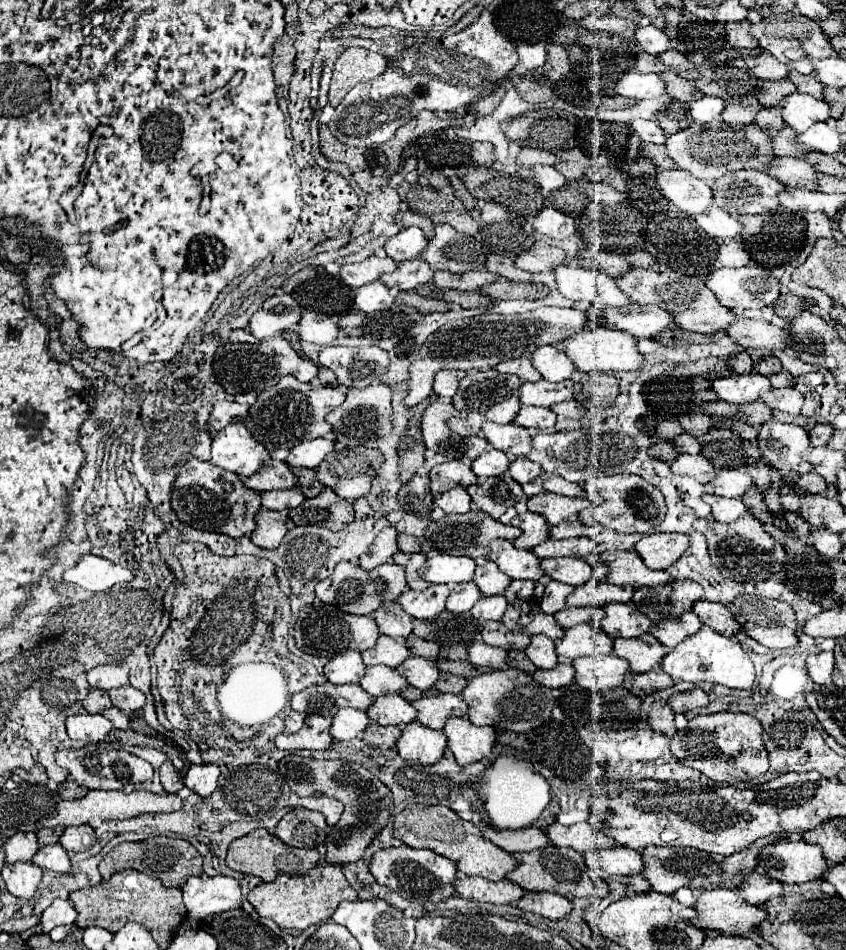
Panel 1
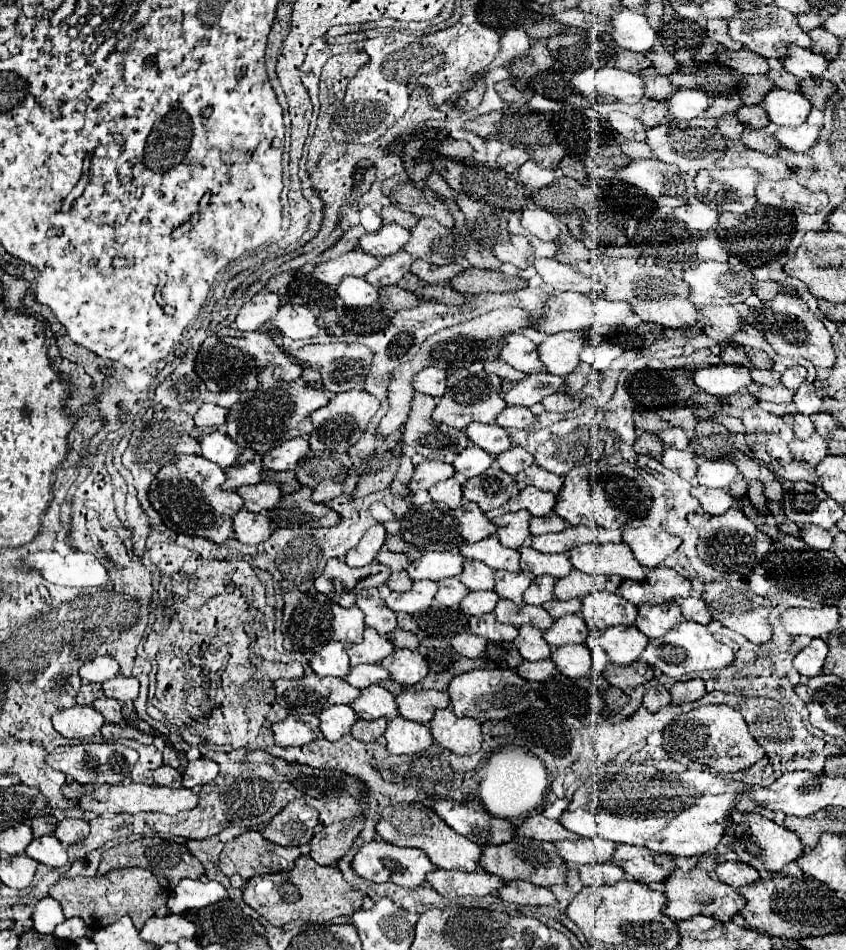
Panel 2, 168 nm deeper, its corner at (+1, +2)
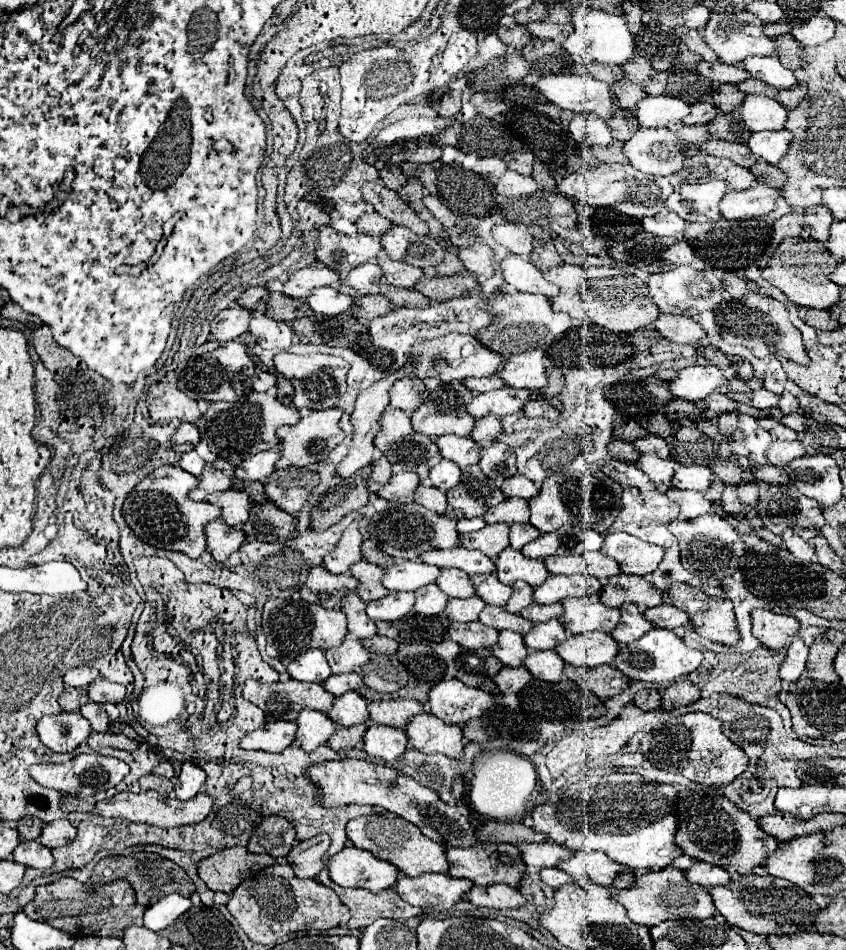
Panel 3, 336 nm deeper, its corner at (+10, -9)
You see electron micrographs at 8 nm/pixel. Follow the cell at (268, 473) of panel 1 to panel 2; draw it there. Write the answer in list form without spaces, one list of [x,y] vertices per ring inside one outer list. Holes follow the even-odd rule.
[[[253,455],[251,461],[225,469],[227,479],[221,483],[221,489],[237,489],[241,485],[259,483],[261,481],[261,471],[263,471],[261,455]]]

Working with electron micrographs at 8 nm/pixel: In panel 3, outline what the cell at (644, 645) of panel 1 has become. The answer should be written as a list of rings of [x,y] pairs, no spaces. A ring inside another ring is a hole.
[[[586,632],[572,634],[566,642],[562,642],[556,652],[562,656],[566,664],[572,666],[604,666],[612,664],[614,656],[618,656],[618,642],[612,640],[610,634],[604,632]]]

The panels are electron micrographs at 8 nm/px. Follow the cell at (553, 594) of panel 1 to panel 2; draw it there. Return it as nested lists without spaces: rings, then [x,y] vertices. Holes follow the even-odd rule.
[[[549,575],[535,577],[531,581],[531,587],[527,587],[523,601],[529,605],[543,605],[545,601],[551,601],[553,599],[553,593],[551,593],[553,585],[555,585],[555,577],[549,577]]]

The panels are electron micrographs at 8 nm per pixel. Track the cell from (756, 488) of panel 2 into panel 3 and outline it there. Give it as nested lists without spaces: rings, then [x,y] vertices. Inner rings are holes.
[[[727,485],[721,498],[720,498],[721,505],[725,512],[727,512],[730,516],[739,516],[744,517],[742,514],[742,503],[738,499],[737,496],[737,487],[735,485]]]

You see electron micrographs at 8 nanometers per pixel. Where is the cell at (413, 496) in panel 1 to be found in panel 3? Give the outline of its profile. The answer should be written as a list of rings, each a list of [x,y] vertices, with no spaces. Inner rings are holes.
[[[382,456],[378,460],[374,460],[374,468],[372,468],[372,476],[368,480],[368,492],[376,494],[386,482],[390,482],[392,478],[392,464]]]

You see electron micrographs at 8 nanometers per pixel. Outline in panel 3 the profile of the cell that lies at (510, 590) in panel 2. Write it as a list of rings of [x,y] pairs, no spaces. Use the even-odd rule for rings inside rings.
[[[474,574],[472,584],[474,584],[478,596],[486,604],[492,604],[492,606],[504,606],[512,592],[512,586],[502,584],[494,574]]]

